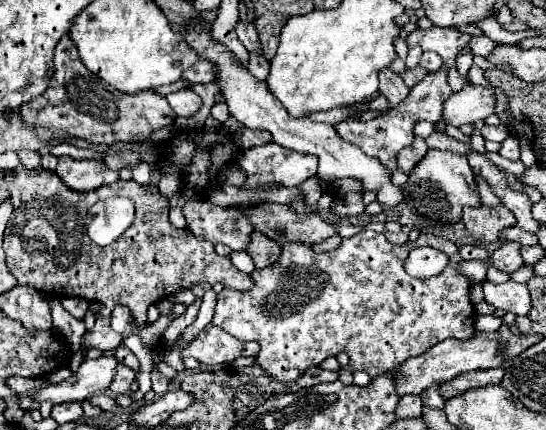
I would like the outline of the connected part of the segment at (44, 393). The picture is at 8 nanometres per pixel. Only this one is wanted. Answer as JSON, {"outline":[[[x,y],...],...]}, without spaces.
{"outline":[[[86,358],[80,368],[64,382],[60,384],[48,384],[38,388],[32,394],[32,402],[34,404],[42,404],[42,402],[50,402],[50,404],[64,404],[64,402],[82,402],[86,398],[90,398],[96,392],[104,392],[112,378],[114,378],[114,370],[116,370],[116,358],[96,358],[90,360]]]}

